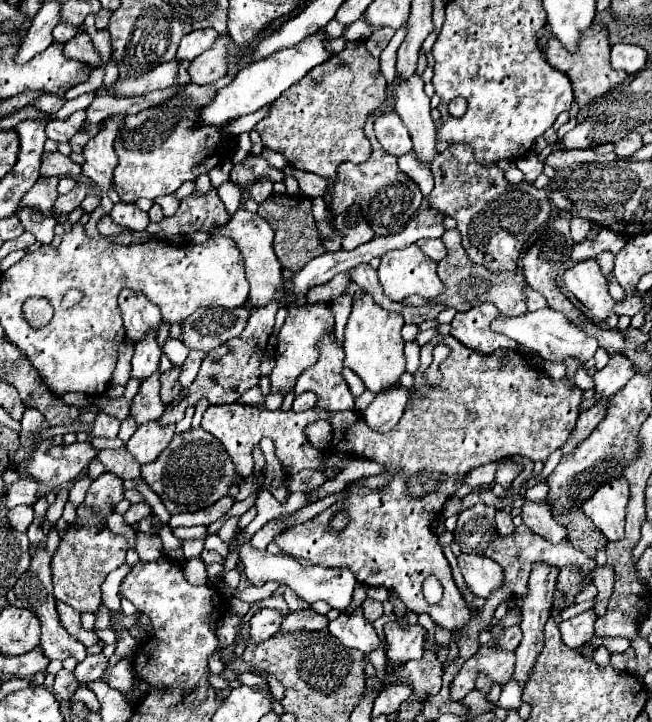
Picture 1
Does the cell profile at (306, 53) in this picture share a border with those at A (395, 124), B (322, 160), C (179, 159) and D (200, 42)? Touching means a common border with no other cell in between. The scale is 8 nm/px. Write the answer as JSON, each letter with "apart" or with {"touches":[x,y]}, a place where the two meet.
{"A":"apart","B":{"touches":[301,79]},"C":{"touches":[208,104]},"D":"apart"}

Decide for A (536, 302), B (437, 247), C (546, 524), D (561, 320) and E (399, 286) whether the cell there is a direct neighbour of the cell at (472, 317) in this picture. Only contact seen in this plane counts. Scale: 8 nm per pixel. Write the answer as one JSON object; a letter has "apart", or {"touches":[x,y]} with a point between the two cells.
{"A":"apart","B":"apart","C":"apart","D":{"touches":[503,334]},"E":"apart"}

